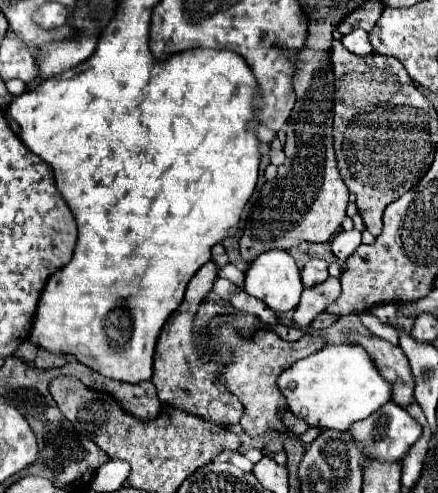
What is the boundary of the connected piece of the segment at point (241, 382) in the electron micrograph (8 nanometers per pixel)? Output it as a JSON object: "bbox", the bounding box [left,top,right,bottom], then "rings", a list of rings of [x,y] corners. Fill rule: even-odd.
{"bbox":[218,327,326,437],"rings":[[[218,327],[218,337],[222,341],[232,341],[234,359],[232,359],[230,365],[224,367],[220,379],[240,399],[240,403],[244,405],[244,415],[240,419],[242,429],[248,435],[252,435],[252,437],[262,435],[268,429],[286,431],[284,423],[278,417],[278,409],[286,407],[286,401],[284,401],[284,395],[276,387],[276,379],[292,363],[304,359],[310,353],[320,351],[326,345],[324,343],[324,337],[320,337],[320,335],[318,337],[316,335],[304,335],[302,339],[298,339],[294,343],[288,343],[288,341],[280,339],[276,333],[266,331],[266,329],[260,329],[252,337],[242,339],[230,327]],[[316,339],[318,339],[318,345],[316,345]]]}

